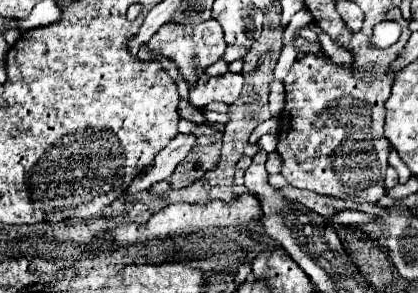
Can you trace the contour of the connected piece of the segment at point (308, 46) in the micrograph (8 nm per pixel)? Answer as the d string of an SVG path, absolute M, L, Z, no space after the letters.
M298 37L298 39L294 41L294 49L296 49L296 53L304 53L304 55L308 55L308 53L318 51L320 45L318 45L318 43L312 43L312 41L304 39L304 37Z

